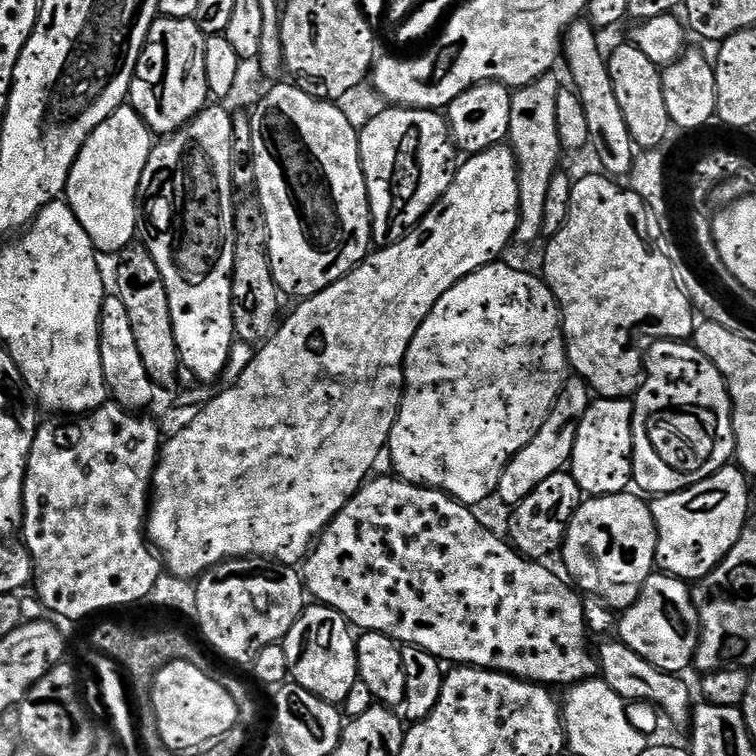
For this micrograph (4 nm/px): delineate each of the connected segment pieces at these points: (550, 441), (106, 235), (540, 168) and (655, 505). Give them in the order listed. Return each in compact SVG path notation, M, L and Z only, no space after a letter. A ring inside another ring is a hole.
M569 378L564 383L560 397L554 402L546 422L542 422L542 430L538 430L532 441L522 450L518 450L518 454L514 454L514 458L506 466L496 487L498 500L509 506L520 504L530 498L530 494L534 494L534 490L538 490L538 486L542 486L542 482L550 478L550 474L558 474L569 467L574 442L578 438L578 426L593 399L593 393L585 380Z
M122 106L110 114L86 138L70 170L66 199L78 222L82 222L82 230L90 234L97 253L118 254L137 239L140 179L153 147L154 134L131 106Z
M549 74L512 92L507 143L516 156L518 166L520 217L515 239L517 245L532 244L536 239L541 239L544 230L542 213L546 211L546 194L549 193L551 179L562 168L560 164L562 149L554 107L560 89L556 77Z
M725 466L686 490L655 497L650 507L656 523L656 568L685 582L710 575L726 559L750 519L748 483L739 466Z

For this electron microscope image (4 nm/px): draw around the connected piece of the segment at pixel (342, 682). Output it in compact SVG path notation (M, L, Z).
M324 604L305 607L282 641L291 683L310 690L310 694L326 702L343 705L346 694L358 683L356 642L357 637L342 614Z

